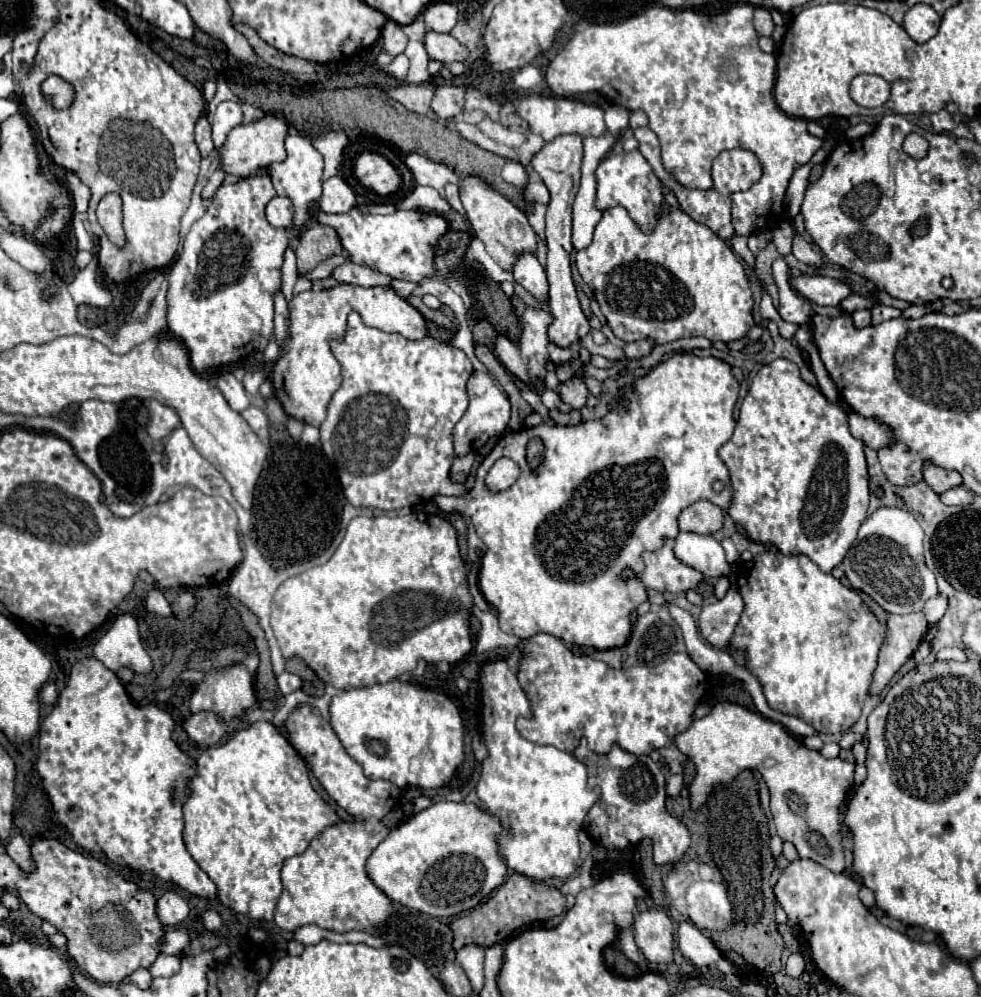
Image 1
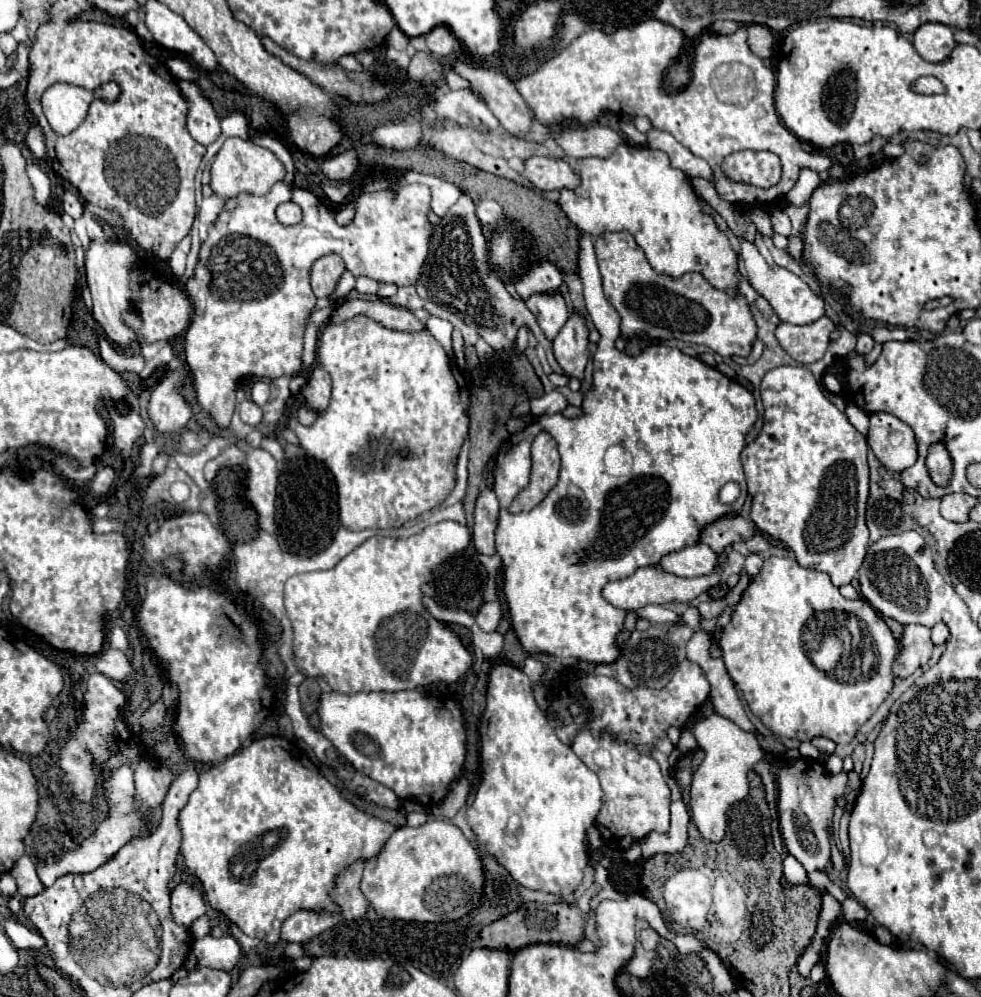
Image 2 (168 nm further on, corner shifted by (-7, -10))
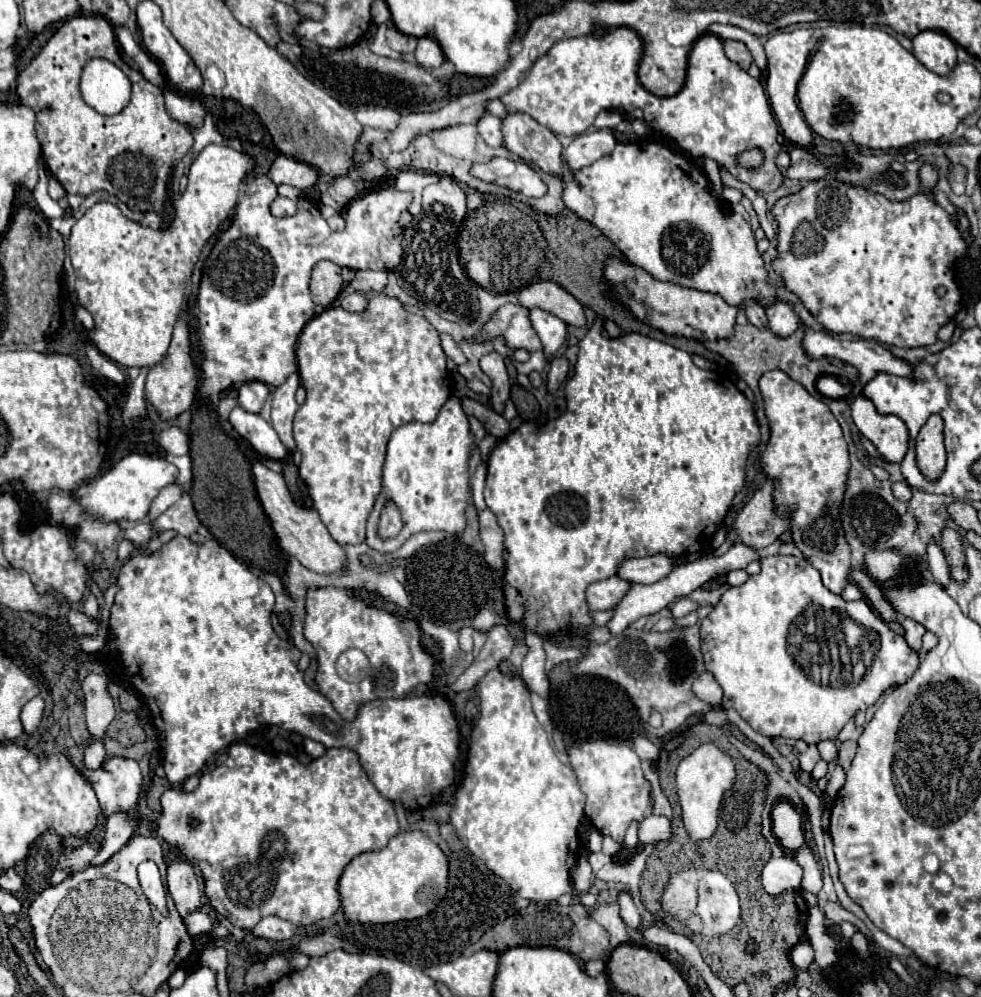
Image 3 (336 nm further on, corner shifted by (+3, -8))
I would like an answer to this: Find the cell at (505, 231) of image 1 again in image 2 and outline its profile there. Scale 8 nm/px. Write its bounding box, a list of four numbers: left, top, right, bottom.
[515,260,561,300]

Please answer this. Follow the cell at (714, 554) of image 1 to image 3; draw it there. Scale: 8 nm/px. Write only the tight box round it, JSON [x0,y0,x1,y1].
[619,554,675,584]

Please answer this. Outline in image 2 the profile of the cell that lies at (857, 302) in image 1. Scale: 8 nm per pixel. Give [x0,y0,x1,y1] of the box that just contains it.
[775,316,835,364]

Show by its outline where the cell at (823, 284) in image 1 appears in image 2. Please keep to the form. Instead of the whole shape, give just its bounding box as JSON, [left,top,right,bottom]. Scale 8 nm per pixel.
[741,242,825,326]

